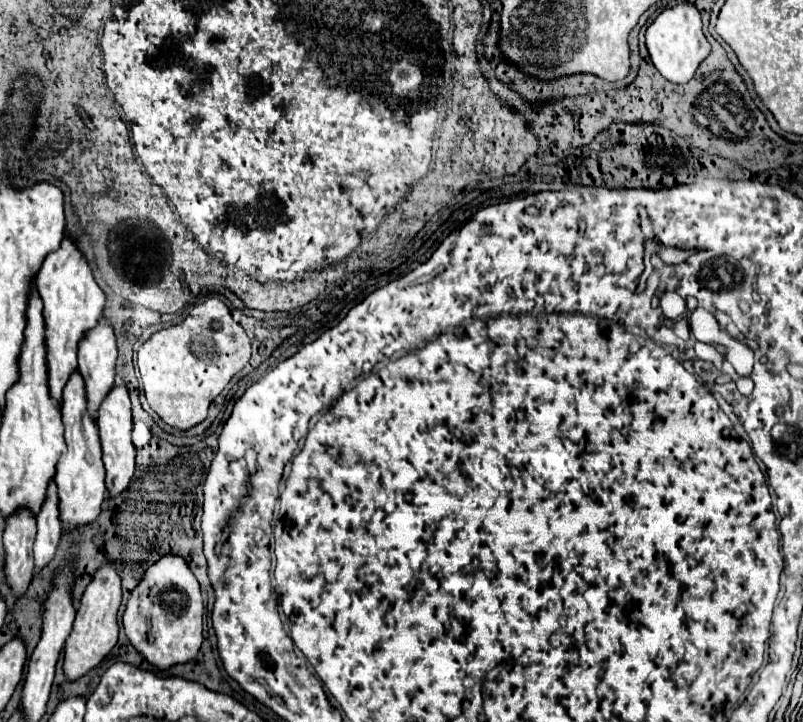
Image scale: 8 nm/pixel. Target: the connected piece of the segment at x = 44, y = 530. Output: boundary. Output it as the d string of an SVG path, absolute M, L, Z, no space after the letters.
M50 481L46 499L36 515L36 521L38 521L38 535L34 541L34 567L36 569L42 569L56 553L56 545L58 545L58 539L62 533L58 503L60 503L60 499L58 499L56 483Z

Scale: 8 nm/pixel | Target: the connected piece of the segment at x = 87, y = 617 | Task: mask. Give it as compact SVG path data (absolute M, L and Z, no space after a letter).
M108 559L100 565L94 573L92 581L88 583L80 607L76 611L76 621L72 627L70 637L66 639L66 655L64 655L64 673L70 681L86 675L92 667L96 667L116 645L118 641L118 623L116 615L122 601L122 579L116 567L116 561Z

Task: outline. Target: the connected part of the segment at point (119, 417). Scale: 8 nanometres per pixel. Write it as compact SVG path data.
M126 383L114 385L102 405L98 407L98 429L100 429L100 443L102 443L102 459L106 467L106 489L110 495L120 495L134 475L134 457L136 447L132 443L132 415L130 415L130 395Z

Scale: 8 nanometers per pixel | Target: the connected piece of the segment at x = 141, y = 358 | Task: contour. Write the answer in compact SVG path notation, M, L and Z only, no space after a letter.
M218 297L196 305L182 323L156 331L138 349L138 369L150 407L172 427L190 429L206 419L210 403L250 361L250 339Z

